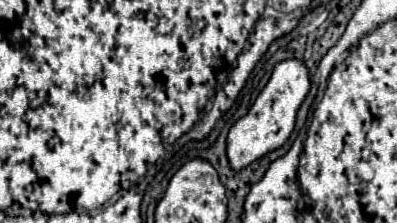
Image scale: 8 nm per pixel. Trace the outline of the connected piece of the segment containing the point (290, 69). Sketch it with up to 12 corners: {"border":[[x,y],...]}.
{"border":[[301,60],[275,66],[227,136],[231,170],[281,148],[309,92]]}

